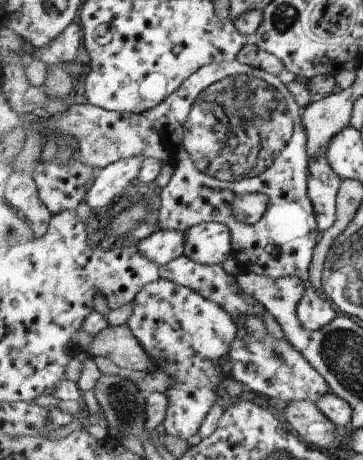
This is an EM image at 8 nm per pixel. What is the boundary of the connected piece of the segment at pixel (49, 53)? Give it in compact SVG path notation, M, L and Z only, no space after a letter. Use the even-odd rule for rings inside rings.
M71 23L47 46L41 48L31 46L35 49L35 57L42 62L64 66L66 63L72 63L76 60L82 39L85 39L83 27L78 23Z

